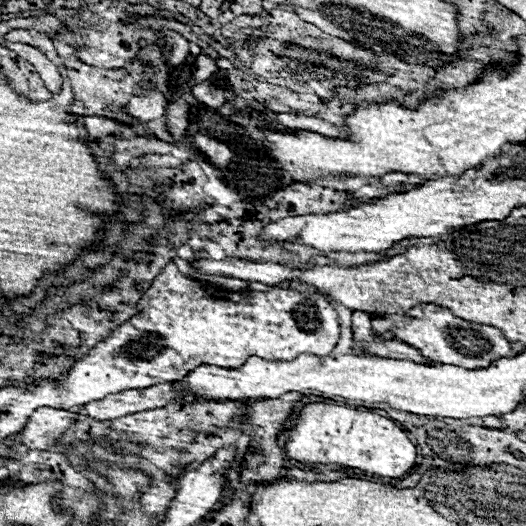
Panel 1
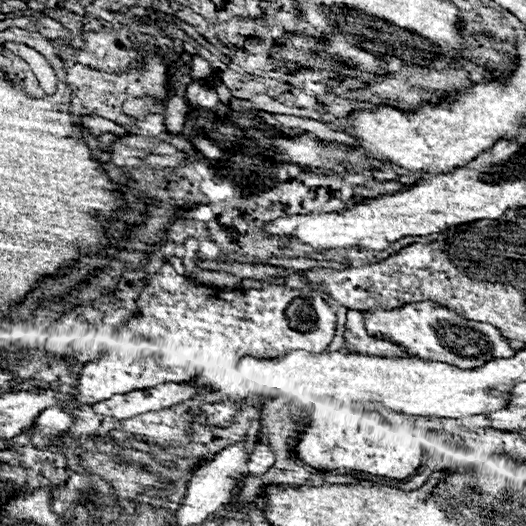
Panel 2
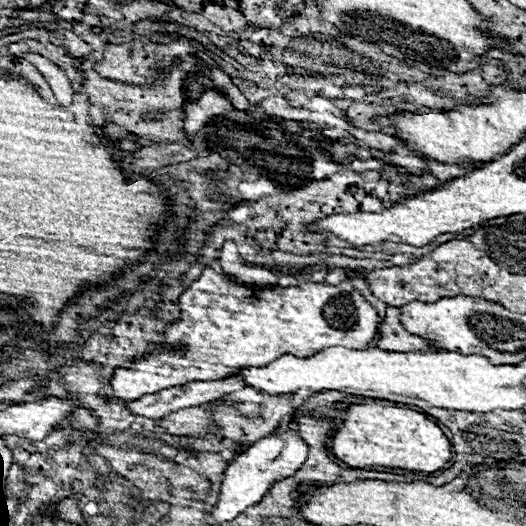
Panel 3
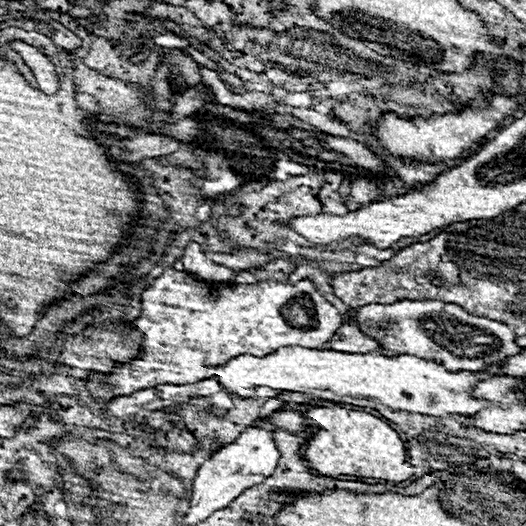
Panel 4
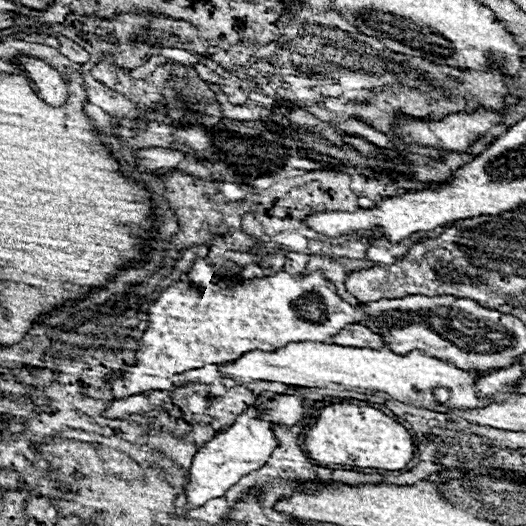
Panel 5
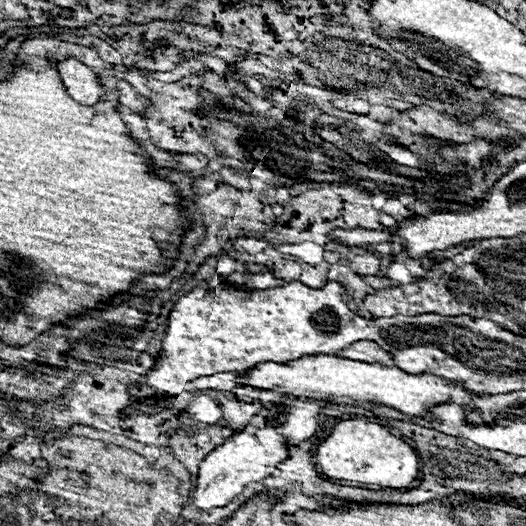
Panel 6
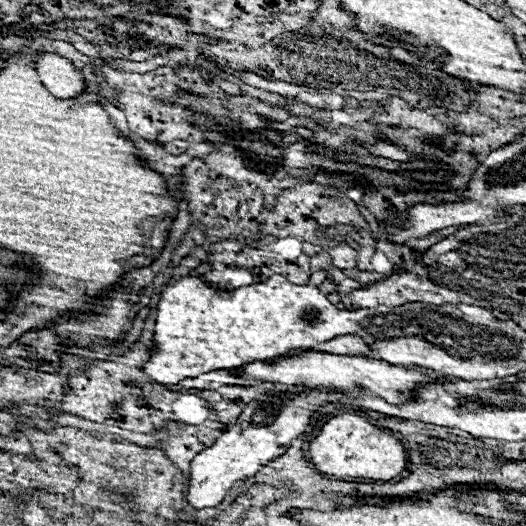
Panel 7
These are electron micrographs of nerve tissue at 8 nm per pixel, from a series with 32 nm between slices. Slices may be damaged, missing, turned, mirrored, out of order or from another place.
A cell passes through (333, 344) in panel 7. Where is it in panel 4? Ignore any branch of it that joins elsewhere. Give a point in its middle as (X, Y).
(349, 339)

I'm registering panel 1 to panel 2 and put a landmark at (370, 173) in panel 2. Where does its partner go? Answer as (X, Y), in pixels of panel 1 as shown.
(376, 174)

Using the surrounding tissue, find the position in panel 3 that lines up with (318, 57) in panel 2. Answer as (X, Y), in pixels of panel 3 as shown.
(332, 60)

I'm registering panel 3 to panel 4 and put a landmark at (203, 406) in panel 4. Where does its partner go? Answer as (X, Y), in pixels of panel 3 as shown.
(232, 402)

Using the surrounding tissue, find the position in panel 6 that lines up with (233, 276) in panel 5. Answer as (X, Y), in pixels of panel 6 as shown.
(249, 285)

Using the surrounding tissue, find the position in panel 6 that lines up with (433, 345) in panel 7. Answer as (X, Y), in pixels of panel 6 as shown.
(448, 356)

